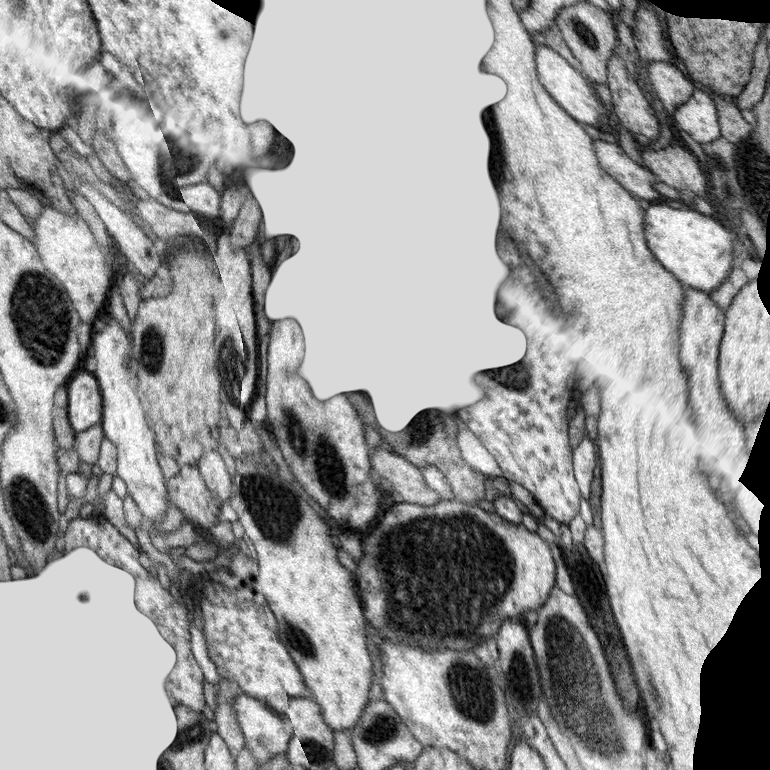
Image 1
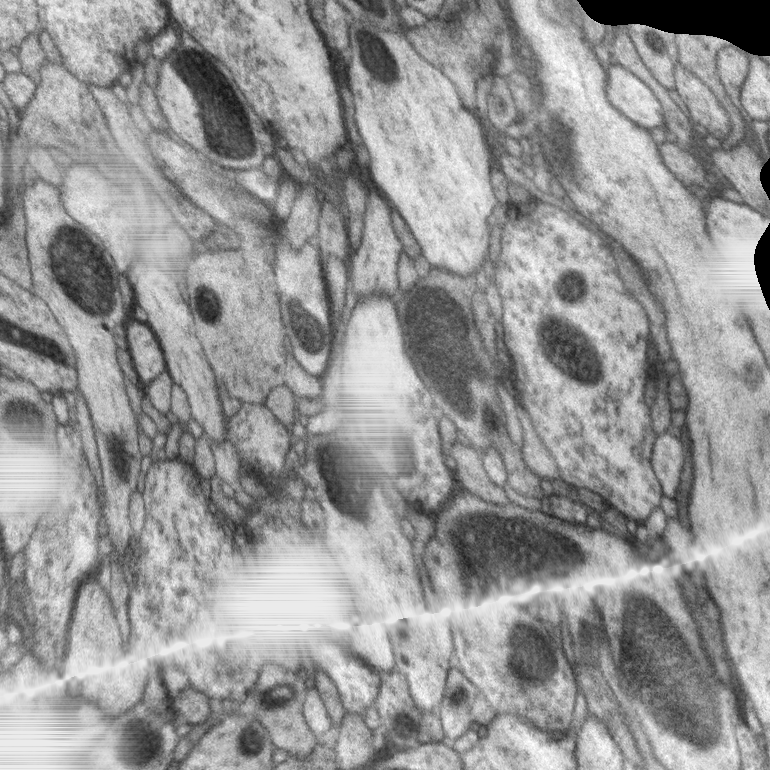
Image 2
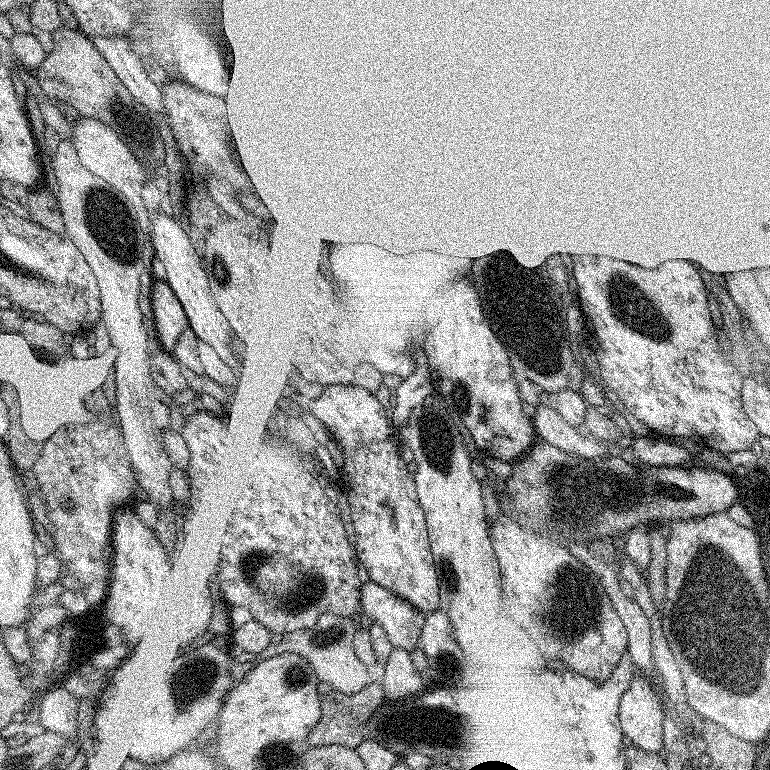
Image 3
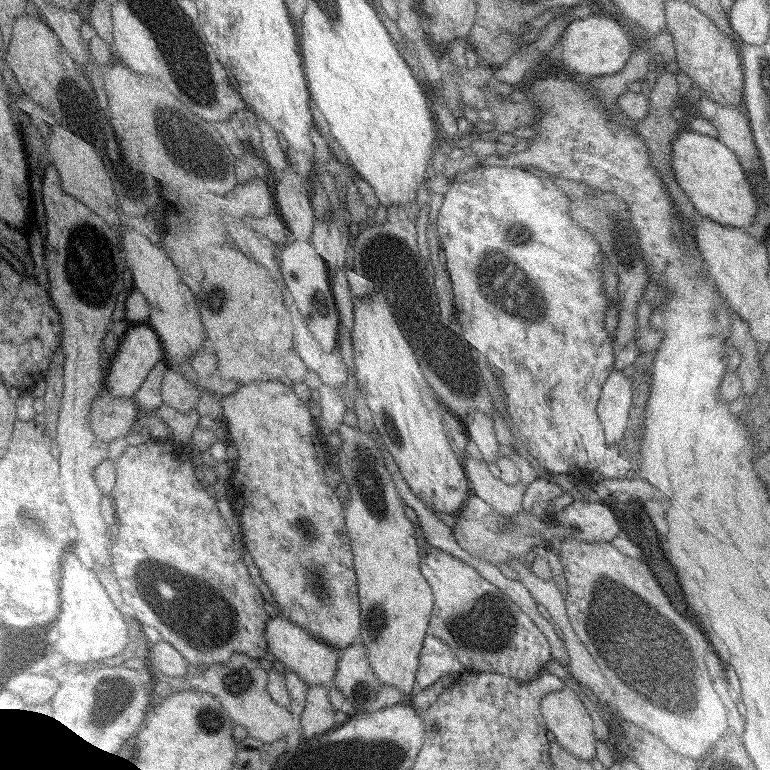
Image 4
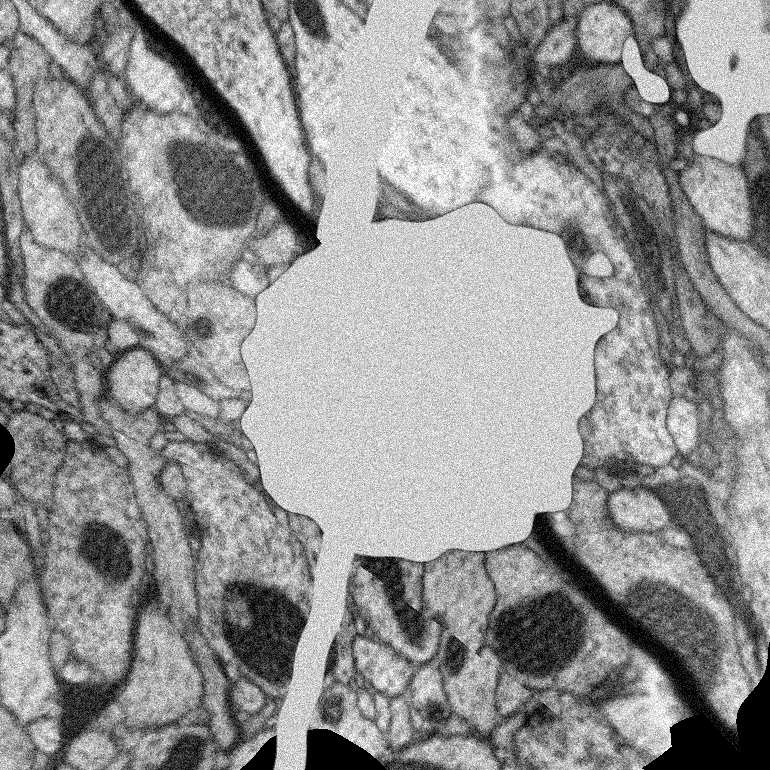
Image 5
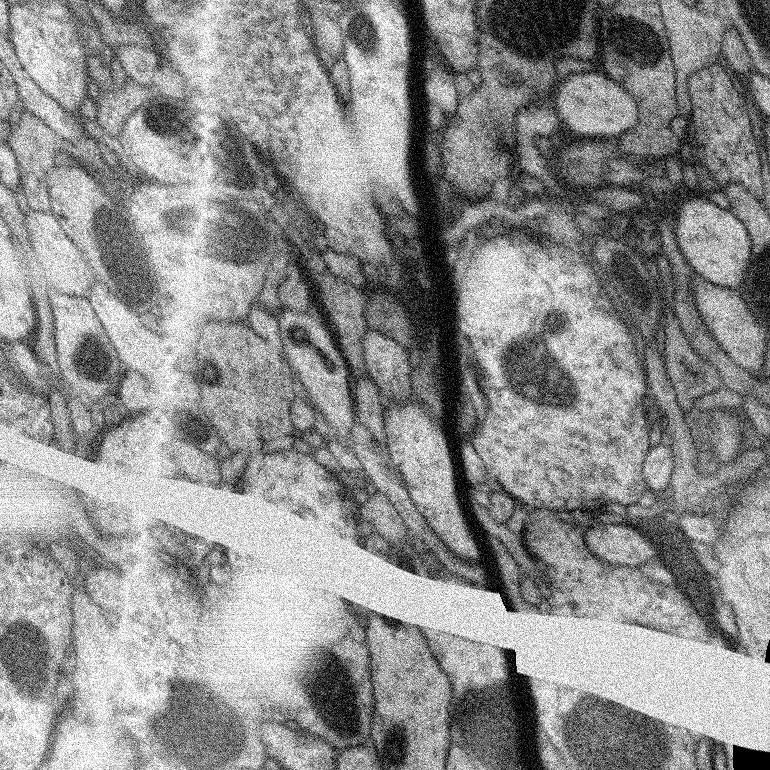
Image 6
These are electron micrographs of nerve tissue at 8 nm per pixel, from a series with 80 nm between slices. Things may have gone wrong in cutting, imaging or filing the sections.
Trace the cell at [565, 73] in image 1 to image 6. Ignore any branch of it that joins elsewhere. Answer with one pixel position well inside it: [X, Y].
[595, 108]

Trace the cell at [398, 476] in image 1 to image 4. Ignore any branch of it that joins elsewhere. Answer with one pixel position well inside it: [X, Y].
[506, 500]

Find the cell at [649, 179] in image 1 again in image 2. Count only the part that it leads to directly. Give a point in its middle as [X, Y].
[683, 165]

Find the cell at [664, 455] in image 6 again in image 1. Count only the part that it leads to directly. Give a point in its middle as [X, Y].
[586, 455]

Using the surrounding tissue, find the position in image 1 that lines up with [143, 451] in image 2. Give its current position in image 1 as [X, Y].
[62, 506]

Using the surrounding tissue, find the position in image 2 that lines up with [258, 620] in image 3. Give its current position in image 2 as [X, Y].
[197, 686]

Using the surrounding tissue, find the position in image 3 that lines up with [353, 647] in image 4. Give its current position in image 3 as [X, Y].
[432, 613]

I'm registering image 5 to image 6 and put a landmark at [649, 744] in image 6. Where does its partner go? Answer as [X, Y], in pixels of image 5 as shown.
[694, 636]

